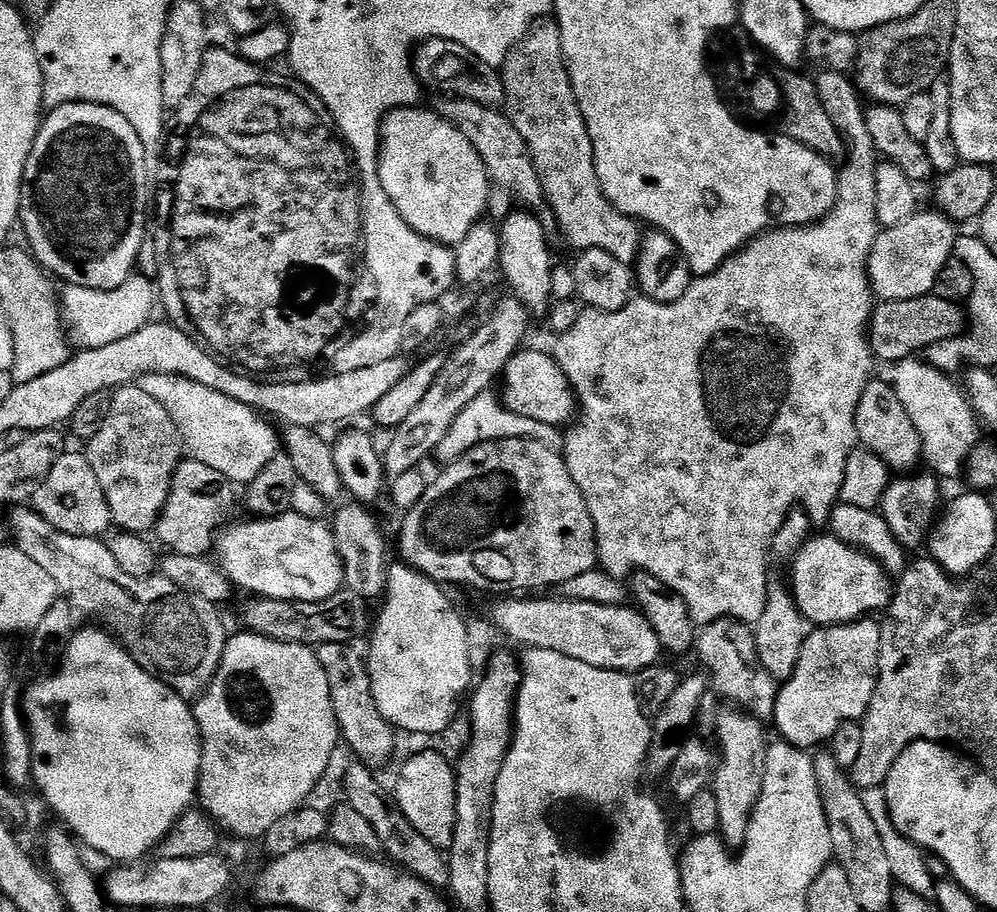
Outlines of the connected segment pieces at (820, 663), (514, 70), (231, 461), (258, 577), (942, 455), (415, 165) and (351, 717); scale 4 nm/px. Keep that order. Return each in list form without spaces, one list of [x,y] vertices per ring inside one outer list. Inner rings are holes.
[[[861,618],[851,624],[820,626],[805,635],[798,664],[776,694],[774,725],[783,743],[812,750],[823,740],[831,741],[838,726],[863,721],[872,704],[876,675],[882,670],[880,624],[874,621]]]
[[[555,19],[539,20],[514,45],[502,66],[502,79],[506,115],[514,122],[518,134],[526,138],[544,199],[556,215],[561,234],[576,250],[606,250],[618,262],[635,265],[640,255],[642,228],[637,221],[622,215],[600,189],[594,146],[578,98],[574,98],[574,86],[562,54],[562,34]]]
[[[146,374],[140,377],[138,386],[154,402],[162,402],[166,414],[174,418],[183,451],[191,459],[218,470],[233,485],[247,486],[278,453],[278,432],[276,436],[268,425],[271,423],[250,406],[218,394],[218,390],[170,374]]]
[[[290,511],[281,516],[248,518],[245,524],[234,524],[219,533],[214,545],[214,556],[221,571],[237,589],[242,588],[248,592],[246,594],[265,600],[319,602],[335,596],[345,587],[343,560],[339,556],[338,546],[335,545],[335,534],[323,519],[311,520]]]
[[[927,359],[899,360],[891,369],[890,383],[906,408],[921,438],[921,457],[937,477],[956,476],[965,471],[968,457],[978,445],[981,425],[963,387],[947,372],[940,372]]]
[[[424,106],[394,108],[380,121],[380,181],[390,202],[417,234],[437,244],[460,245],[470,228],[482,220],[490,181],[482,158],[462,130]]]
[[[321,644],[315,654],[322,670],[326,670],[326,682],[330,682],[330,698],[342,739],[350,744],[353,757],[359,763],[381,770],[396,752],[398,732],[378,710],[365,657],[361,653],[359,656],[354,649],[352,644]]]

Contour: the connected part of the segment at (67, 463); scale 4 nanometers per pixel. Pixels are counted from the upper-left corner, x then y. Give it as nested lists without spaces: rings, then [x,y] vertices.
[[[65,451],[57,458],[54,467],[48,471],[46,482],[38,486],[34,507],[42,518],[46,518],[46,522],[50,522],[50,526],[66,534],[100,538],[107,528],[113,527],[112,511],[106,502],[102,482],[98,482],[98,474],[94,474],[94,466],[90,466],[83,451]]]

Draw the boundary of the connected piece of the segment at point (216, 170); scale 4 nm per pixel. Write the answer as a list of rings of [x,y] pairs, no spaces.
[[[253,78],[249,85],[242,90],[234,90],[230,94],[222,94],[218,102],[212,103],[210,110],[202,114],[202,118],[191,129],[188,140],[188,153],[184,156],[184,161],[180,164],[180,173],[176,176],[176,213],[170,217],[170,223],[174,232],[174,251],[177,252],[177,267],[182,273],[179,283],[186,286],[188,284],[188,301],[186,307],[192,312],[192,316],[199,321],[200,328],[207,333],[208,339],[217,344],[218,349],[224,349],[230,356],[236,356],[237,360],[243,360],[252,366],[252,374],[264,374],[262,372],[276,372],[279,368],[296,368],[299,364],[308,364],[311,360],[316,360],[332,344],[332,339],[344,328],[344,315],[348,312],[348,299],[352,296],[352,263],[366,266],[369,263],[368,253],[368,220],[367,201],[364,197],[364,174],[360,166],[360,157],[354,158],[350,155],[347,147],[342,143],[338,135],[336,125],[332,122],[332,115],[328,113],[328,107],[310,89],[304,87],[301,80],[293,79],[292,84],[283,84],[280,80],[264,80],[265,78]]]

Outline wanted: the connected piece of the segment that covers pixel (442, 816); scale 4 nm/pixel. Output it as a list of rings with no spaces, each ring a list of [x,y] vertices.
[[[420,752],[400,768],[394,791],[396,804],[406,814],[410,826],[435,848],[447,850],[454,842],[456,825],[456,770],[440,752]]]

